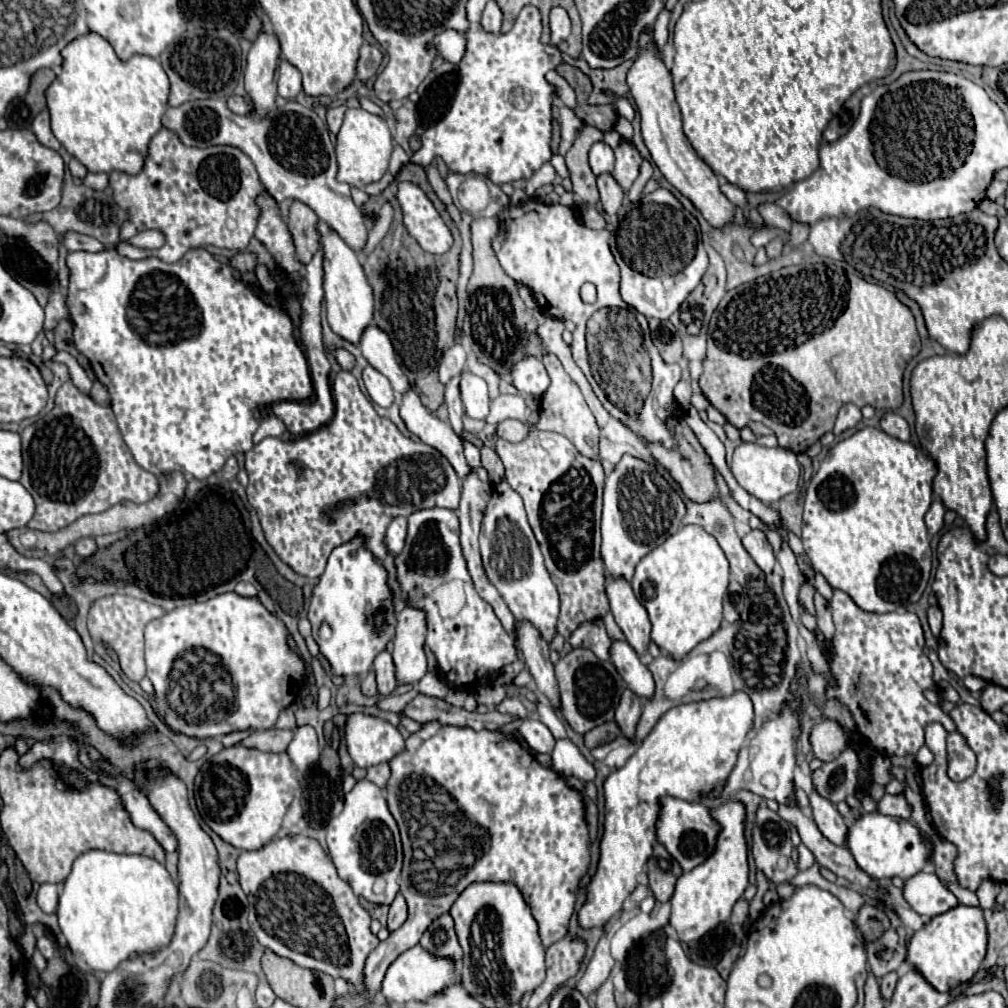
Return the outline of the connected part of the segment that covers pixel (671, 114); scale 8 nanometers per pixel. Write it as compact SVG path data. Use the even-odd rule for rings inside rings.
M653 30L641 32L639 38L639 54L637 60L633 62L629 74L627 74L627 84L631 90L631 96L637 104L639 116L641 116L641 132L643 132L643 142L651 152L653 162L661 170L661 174L669 180L673 188L677 188L685 198L691 200L691 204L703 214L703 218L713 226L713 228L727 228L733 218L735 218L735 206L725 198L721 192L719 178L711 172L711 168L695 154L691 148L687 136L683 134L681 128L681 110L675 102L675 90L673 90L673 78L669 68L665 66L663 58L659 56L659 50L653 40Z

